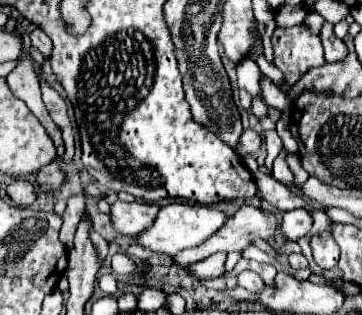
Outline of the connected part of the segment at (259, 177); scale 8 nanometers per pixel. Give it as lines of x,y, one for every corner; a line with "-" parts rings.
247,155
243,158
244,164
253,174
258,185
258,193
264,201
268,201
270,205
274,205
280,211
289,211
293,209
300,209
306,207
304,199
298,197
296,193
292,193
284,183
276,181
272,175
264,175
259,171
259,165
255,158

